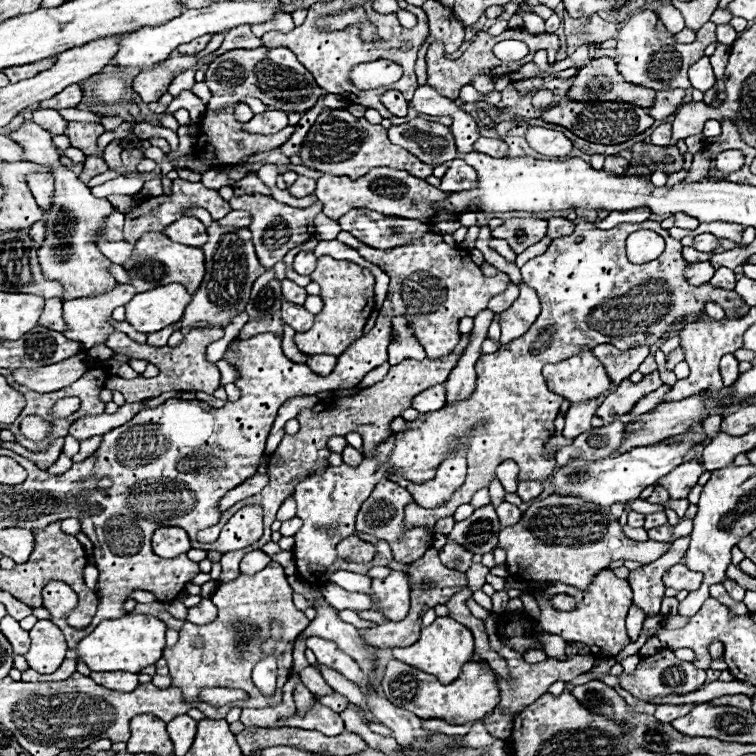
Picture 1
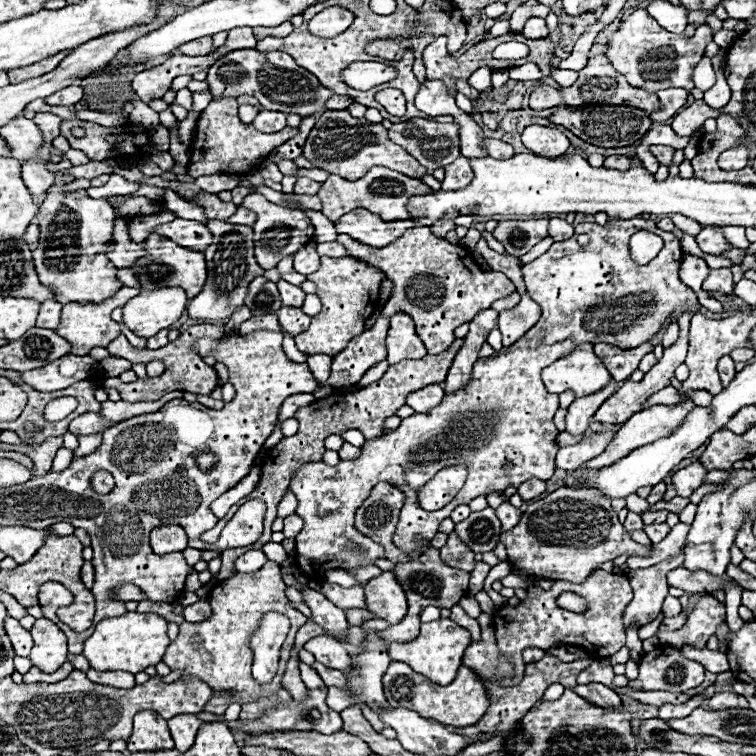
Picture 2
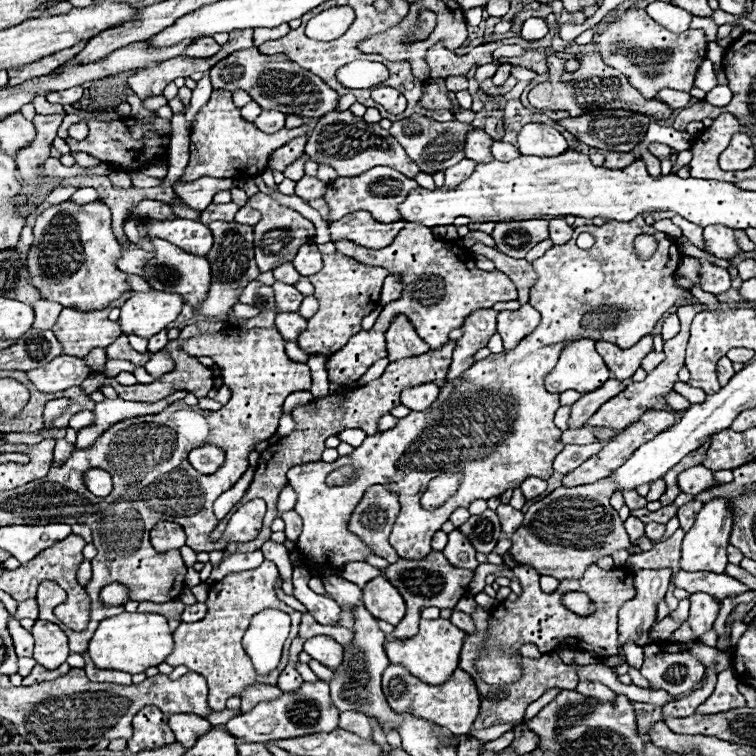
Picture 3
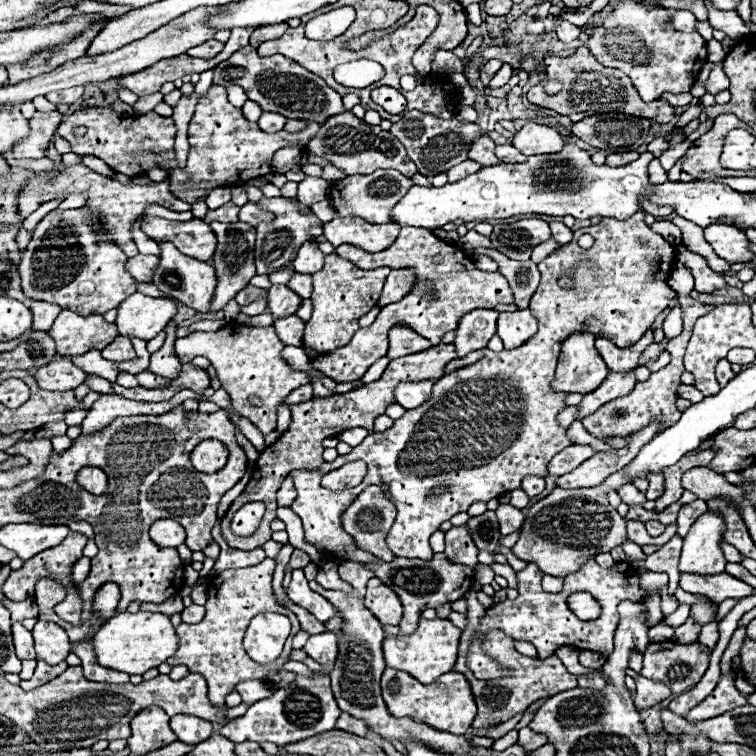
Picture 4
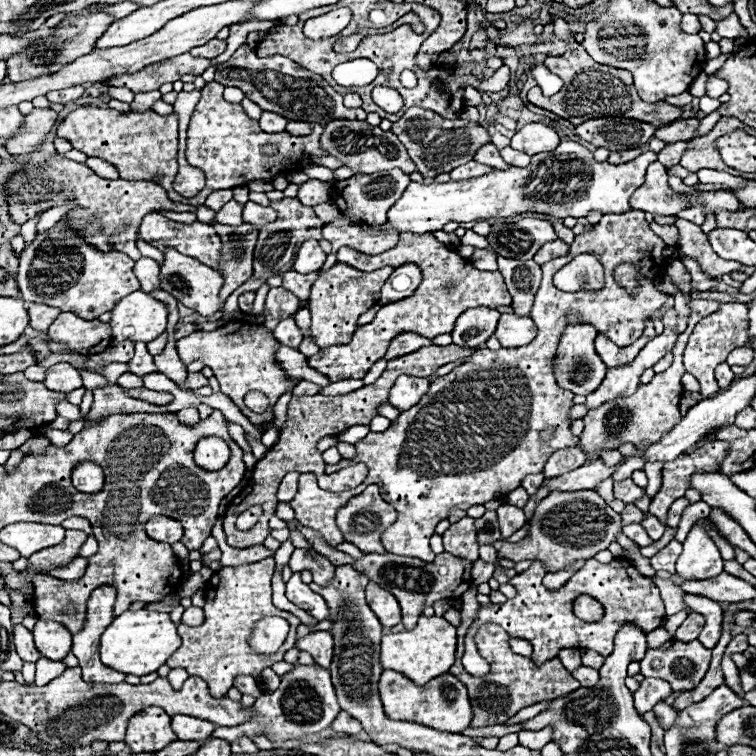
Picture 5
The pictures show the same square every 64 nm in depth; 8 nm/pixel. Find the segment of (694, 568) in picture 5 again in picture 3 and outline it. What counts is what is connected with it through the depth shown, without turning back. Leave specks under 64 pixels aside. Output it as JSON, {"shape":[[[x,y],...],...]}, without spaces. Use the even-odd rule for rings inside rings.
{"shape":[[[712,498],[702,506],[702,510],[696,516],[694,526],[686,532],[684,544],[682,544],[682,560],[680,568],[688,572],[708,571],[716,574],[725,572],[728,564],[726,548],[730,544],[730,532],[732,532],[732,506],[724,498]]]}

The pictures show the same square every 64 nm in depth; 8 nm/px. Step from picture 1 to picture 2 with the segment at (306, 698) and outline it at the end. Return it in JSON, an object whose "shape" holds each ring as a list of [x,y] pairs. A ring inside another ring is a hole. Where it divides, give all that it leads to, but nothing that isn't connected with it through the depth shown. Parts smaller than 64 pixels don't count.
{"shape":[[[292,650],[292,658],[290,658],[290,664],[288,664],[288,668],[286,668],[286,674],[284,674],[282,684],[284,684],[284,688],[290,690],[290,694],[292,694],[292,698],[294,698],[296,702],[306,700],[306,696],[308,696],[308,688],[306,688],[304,682],[300,680],[296,650]]]}

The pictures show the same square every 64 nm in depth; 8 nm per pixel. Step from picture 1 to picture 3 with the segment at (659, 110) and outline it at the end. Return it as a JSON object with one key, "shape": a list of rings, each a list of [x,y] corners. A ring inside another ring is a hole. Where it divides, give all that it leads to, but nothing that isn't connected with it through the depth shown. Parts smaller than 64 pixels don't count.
{"shape":[[[666,88],[666,90],[658,92],[656,98],[662,100],[664,104],[668,104],[670,110],[678,110],[678,108],[686,108],[686,104],[690,100],[690,94],[682,92],[682,90],[670,90],[670,88]]]}

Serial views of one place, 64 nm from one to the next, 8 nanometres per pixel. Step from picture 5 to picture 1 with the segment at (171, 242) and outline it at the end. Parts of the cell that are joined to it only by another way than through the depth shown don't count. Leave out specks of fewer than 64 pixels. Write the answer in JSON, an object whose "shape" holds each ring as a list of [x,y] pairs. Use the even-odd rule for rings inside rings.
{"shape":[[[182,216],[174,224],[170,224],[164,234],[172,240],[178,240],[180,244],[194,244],[198,248],[202,248],[202,244],[206,242],[206,228],[194,216]]]}

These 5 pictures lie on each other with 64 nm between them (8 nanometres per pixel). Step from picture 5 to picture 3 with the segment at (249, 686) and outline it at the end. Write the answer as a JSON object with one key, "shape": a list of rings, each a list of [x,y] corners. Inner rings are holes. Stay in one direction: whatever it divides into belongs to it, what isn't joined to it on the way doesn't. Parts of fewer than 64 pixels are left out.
{"shape":[[[254,684],[250,688],[246,688],[246,692],[242,694],[242,712],[250,712],[256,704],[266,702],[266,700],[274,700],[280,698],[284,692],[276,686],[270,684]]]}

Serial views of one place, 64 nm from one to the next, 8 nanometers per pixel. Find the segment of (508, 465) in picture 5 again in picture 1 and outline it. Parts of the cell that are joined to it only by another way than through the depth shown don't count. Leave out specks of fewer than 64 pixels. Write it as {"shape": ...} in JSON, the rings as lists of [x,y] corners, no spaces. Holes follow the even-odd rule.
{"shape":[[[644,220],[640,223],[624,222],[624,224],[618,224],[616,228],[610,228],[610,230],[600,230],[590,222],[582,222],[576,226],[576,230],[570,236],[552,240],[552,244],[548,246],[548,250],[544,254],[528,260],[522,266],[522,280],[538,292],[542,312],[540,312],[538,320],[532,324],[532,328],[522,338],[512,340],[510,344],[502,344],[496,352],[482,354],[478,358],[478,362],[476,362],[478,380],[476,380],[476,390],[474,390],[470,400],[446,406],[438,412],[420,414],[416,420],[408,422],[406,432],[398,432],[390,440],[382,442],[378,446],[376,456],[364,458],[362,464],[356,468],[352,468],[348,464],[324,468],[322,472],[316,472],[316,476],[308,476],[306,480],[302,480],[298,484],[298,488],[294,490],[294,500],[298,504],[296,516],[302,520],[302,528],[294,536],[294,558],[296,558],[296,566],[298,566],[298,578],[308,582],[308,576],[312,576],[312,580],[316,580],[316,584],[322,586],[326,582],[326,576],[330,576],[336,570],[350,570],[350,572],[365,575],[374,566],[390,564],[392,552],[390,552],[390,546],[386,540],[378,540],[373,535],[356,532],[356,515],[362,503],[366,500],[366,496],[370,496],[370,492],[374,490],[374,484],[390,472],[404,474],[408,480],[414,480],[414,482],[432,480],[436,476],[438,464],[458,444],[460,436],[470,436],[470,452],[466,456],[468,458],[466,482],[450,496],[450,500],[446,504],[442,504],[438,508],[426,508],[426,510],[408,510],[406,508],[406,524],[426,524],[432,528],[436,524],[436,520],[452,516],[460,504],[470,502],[470,498],[476,490],[490,484],[490,480],[496,476],[496,466],[502,464],[504,460],[514,460],[518,466],[522,466],[518,480],[538,480],[538,482],[546,480],[554,472],[556,462],[552,458],[544,456],[542,448],[548,442],[548,438],[554,436],[554,418],[558,416],[560,404],[564,402],[562,396],[550,392],[546,386],[546,380],[542,376],[542,368],[546,364],[562,362],[562,360],[566,360],[578,352],[592,350],[596,344],[612,344],[618,350],[652,346],[666,332],[670,332],[680,320],[686,320],[688,316],[700,316],[700,312],[704,312],[704,308],[706,308],[706,302],[716,302],[724,310],[744,306],[744,300],[734,290],[722,290],[722,288],[716,288],[708,282],[700,284],[700,286],[688,284],[686,276],[684,276],[688,262],[682,258],[680,246],[682,246],[680,241],[674,240],[669,236],[668,230],[663,229],[659,222],[652,220]],[[640,229],[652,229],[660,234],[665,239],[665,250],[660,258],[656,258],[652,262],[632,264],[626,258],[624,242],[626,242],[628,234]],[[576,234],[584,236],[584,240],[578,244],[576,244]],[[482,418],[488,418],[490,426],[484,424],[484,428],[472,432],[472,426],[476,426],[476,422]],[[351,535],[358,535],[362,540],[376,544],[376,556],[372,562],[368,562],[368,565],[350,564],[350,562],[344,562],[336,556],[336,544]]]}

